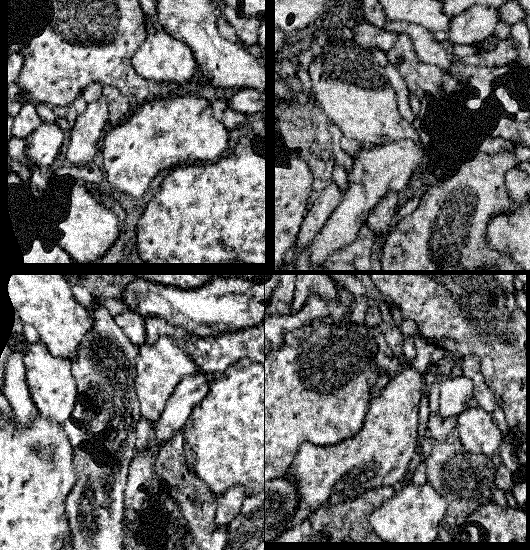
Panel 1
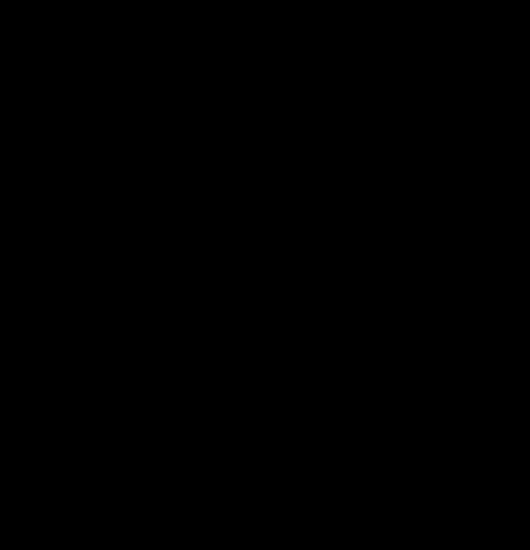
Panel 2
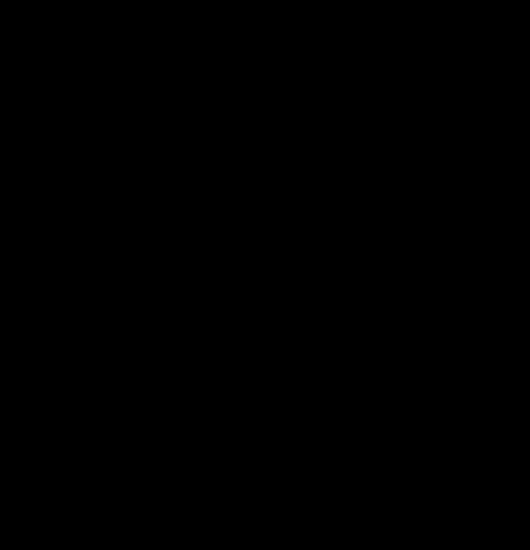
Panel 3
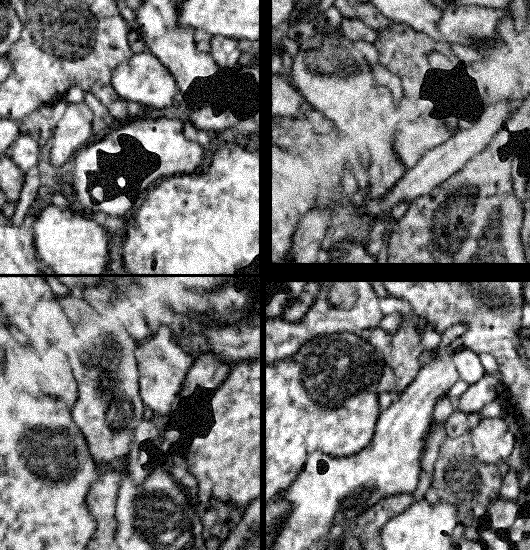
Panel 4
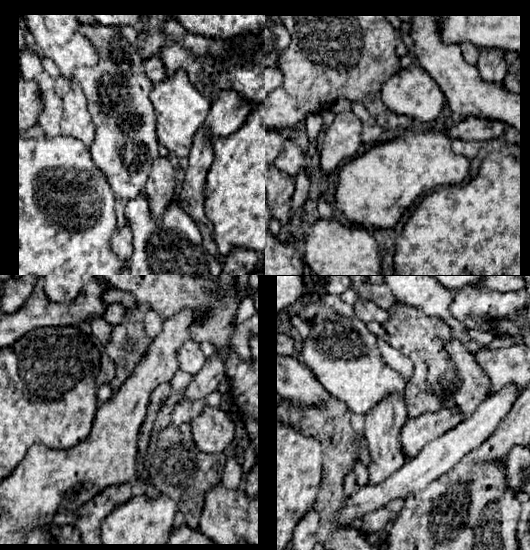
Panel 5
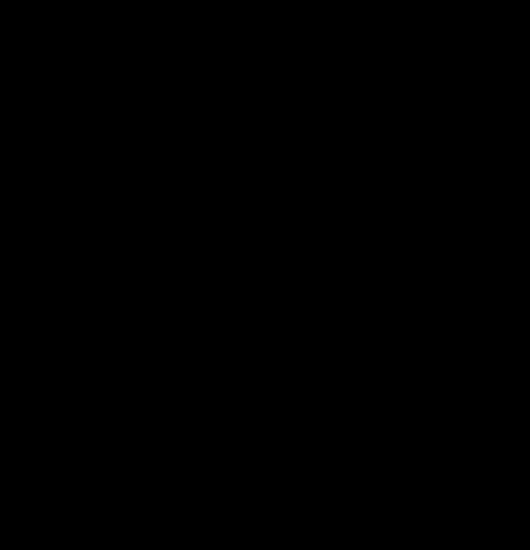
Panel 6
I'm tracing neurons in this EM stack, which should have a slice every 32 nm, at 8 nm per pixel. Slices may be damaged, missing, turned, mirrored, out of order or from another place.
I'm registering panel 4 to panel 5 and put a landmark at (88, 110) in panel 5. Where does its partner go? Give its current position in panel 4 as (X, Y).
(69, 364)

